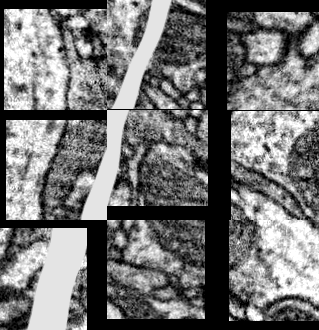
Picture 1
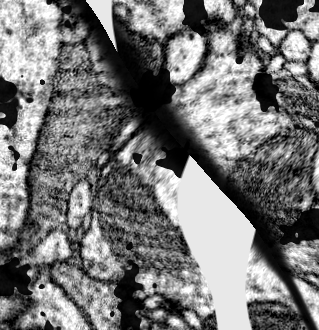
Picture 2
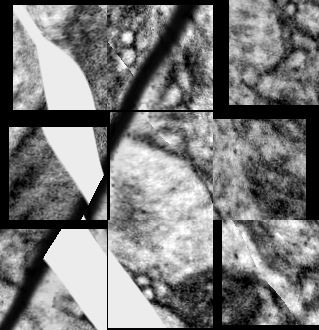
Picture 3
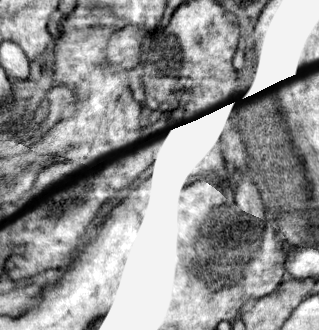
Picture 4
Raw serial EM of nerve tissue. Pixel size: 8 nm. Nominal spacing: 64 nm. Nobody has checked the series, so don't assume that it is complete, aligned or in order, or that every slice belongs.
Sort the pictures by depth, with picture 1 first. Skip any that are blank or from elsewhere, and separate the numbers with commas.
1, 2, 4, 3

